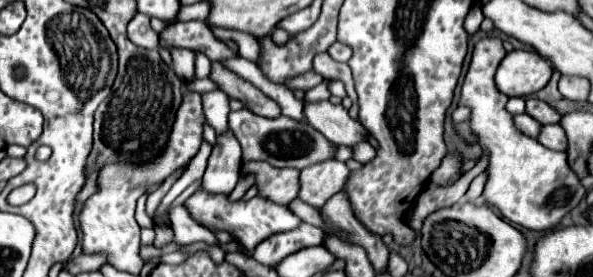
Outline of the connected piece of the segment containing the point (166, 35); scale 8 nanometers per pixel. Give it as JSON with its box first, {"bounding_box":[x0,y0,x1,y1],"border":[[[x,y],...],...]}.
{"bounding_box":[161,20,239,60],"border":[[[201,20],[191,22],[177,22],[161,32],[161,46],[179,46],[189,50],[201,50],[207,54],[209,60],[227,60],[227,58],[239,58],[239,52],[227,46],[223,40],[219,40],[211,28]]]}

